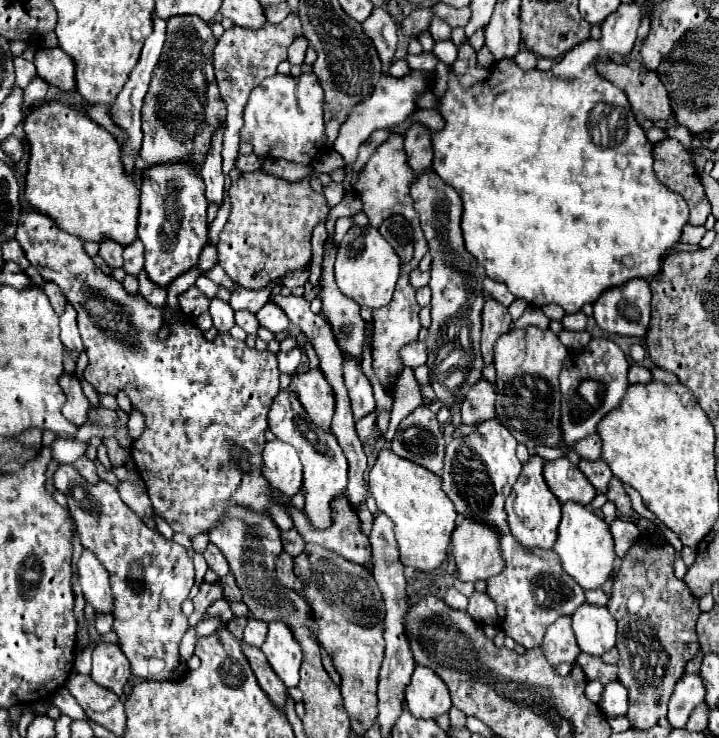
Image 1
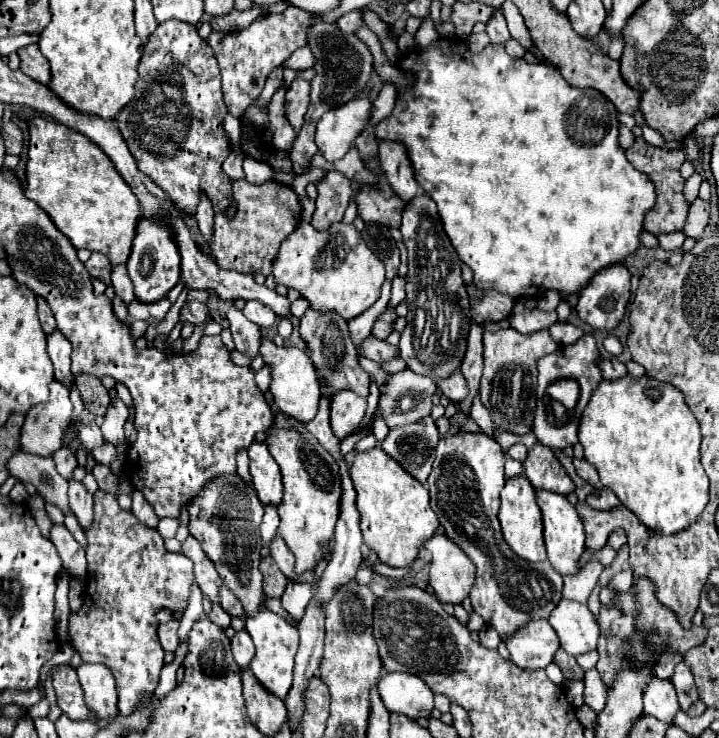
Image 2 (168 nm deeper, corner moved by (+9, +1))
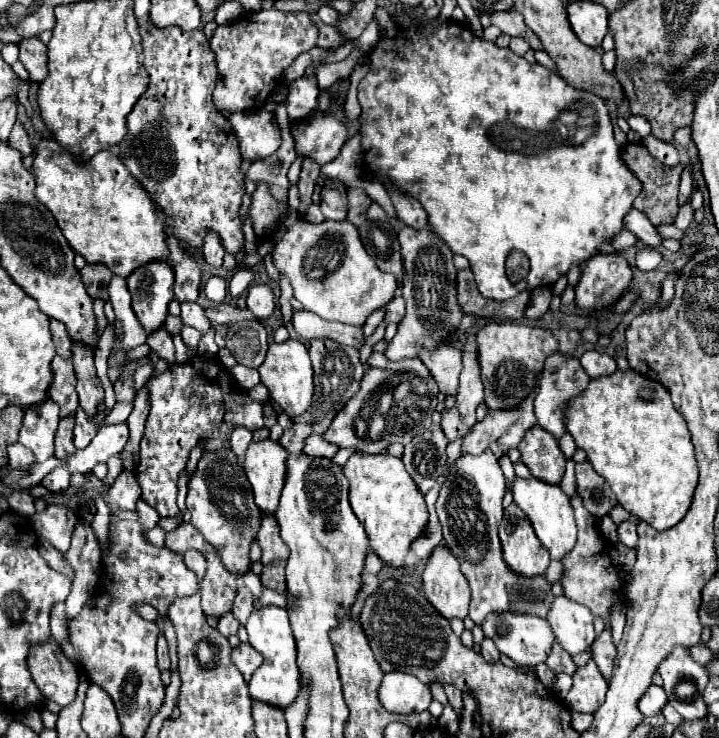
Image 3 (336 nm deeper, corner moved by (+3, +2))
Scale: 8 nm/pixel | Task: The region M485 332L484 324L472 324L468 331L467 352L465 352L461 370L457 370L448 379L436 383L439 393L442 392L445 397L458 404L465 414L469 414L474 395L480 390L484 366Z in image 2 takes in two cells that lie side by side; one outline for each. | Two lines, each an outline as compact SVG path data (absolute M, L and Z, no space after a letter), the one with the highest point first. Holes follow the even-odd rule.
M473 323L468 331L467 352L465 352L460 372L464 375L467 386L470 388L470 396L464 402L458 403L458 407L465 414L469 414L474 395L480 390L480 379L484 366L483 337L485 332L484 324L476 323Z
M460 372L450 375L448 379L437 382L439 393L442 392L445 397L453 401L453 403L462 403L470 396L470 388L467 386L467 381Z

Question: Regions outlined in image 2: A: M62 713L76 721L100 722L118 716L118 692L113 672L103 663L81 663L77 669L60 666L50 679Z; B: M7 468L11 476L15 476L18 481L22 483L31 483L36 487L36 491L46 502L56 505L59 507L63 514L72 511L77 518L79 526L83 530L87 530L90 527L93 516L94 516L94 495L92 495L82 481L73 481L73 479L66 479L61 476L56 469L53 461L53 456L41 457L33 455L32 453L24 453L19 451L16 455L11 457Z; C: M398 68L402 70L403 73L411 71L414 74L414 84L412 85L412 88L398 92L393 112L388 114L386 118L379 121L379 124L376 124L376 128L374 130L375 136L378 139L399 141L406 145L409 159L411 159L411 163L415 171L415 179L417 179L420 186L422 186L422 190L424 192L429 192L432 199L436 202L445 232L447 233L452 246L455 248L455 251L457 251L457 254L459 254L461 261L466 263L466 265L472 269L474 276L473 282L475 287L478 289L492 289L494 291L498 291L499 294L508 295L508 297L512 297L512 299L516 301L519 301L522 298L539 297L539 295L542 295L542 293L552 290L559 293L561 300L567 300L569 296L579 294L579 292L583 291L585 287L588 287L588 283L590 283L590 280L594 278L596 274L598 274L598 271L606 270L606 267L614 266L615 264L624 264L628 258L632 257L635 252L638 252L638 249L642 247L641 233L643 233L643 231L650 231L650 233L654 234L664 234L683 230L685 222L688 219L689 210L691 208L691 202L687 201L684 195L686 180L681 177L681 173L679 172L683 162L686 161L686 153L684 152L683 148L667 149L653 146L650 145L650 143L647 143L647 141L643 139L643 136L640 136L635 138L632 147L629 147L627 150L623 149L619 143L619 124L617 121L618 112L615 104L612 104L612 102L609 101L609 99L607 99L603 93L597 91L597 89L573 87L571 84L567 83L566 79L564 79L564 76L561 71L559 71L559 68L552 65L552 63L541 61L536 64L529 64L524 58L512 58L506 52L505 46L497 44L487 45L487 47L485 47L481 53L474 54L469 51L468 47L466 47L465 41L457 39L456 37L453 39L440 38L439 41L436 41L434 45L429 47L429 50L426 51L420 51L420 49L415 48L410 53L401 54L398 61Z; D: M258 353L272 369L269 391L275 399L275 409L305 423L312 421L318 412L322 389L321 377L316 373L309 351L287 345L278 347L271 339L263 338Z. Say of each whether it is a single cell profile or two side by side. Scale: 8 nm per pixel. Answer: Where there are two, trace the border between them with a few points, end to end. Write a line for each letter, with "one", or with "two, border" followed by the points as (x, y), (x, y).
A: two, border (75, 669), (74, 671), (84, 692), (86, 704), (100, 720)
B: two, border (70, 480), (68, 482), (67, 496), (68, 504), (72, 510)
C: two, border (626, 150), (626, 158), (650, 179), (657, 194), (657, 204), (645, 216), (645, 230)
D: one

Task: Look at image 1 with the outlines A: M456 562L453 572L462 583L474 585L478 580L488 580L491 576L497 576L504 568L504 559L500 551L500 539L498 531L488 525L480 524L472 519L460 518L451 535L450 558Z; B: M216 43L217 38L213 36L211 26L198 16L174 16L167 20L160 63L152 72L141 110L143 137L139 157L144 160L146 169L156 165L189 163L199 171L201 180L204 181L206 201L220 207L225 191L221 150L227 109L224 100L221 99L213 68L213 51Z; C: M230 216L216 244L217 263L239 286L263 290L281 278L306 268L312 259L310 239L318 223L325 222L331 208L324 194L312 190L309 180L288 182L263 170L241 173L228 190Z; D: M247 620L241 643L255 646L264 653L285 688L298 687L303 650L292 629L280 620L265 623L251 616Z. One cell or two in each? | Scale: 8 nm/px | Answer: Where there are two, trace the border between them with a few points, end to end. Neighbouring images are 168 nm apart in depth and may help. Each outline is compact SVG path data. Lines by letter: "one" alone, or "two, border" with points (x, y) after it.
A: one
B: two, border (223, 126), (214, 132), (207, 154), (198, 170)
C: one
D: two, border (268, 623), (266, 635), (260, 648)

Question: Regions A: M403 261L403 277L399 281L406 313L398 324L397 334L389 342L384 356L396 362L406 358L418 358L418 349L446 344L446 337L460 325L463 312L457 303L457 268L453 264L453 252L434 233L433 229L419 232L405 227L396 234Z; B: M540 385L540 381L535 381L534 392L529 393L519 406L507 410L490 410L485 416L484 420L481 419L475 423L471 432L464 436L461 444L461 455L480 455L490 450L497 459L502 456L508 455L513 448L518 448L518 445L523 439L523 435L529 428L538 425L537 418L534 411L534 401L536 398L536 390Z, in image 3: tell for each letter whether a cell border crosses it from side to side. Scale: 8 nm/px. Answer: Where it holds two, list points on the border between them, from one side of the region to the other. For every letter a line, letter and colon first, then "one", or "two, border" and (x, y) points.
A: one
B: one

